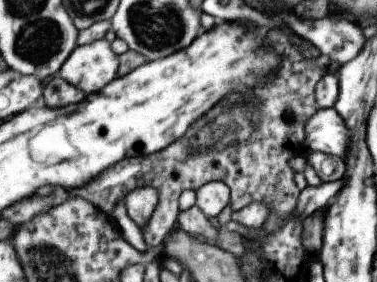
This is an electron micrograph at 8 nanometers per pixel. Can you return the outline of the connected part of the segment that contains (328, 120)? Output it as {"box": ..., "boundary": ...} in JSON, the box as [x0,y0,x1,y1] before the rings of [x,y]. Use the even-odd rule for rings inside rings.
{"box":[303,109,349,159],"boundary":[[[316,109],[305,121],[303,143],[309,152],[321,152],[325,155],[345,159],[349,147],[349,136],[345,122],[335,109]]]}

